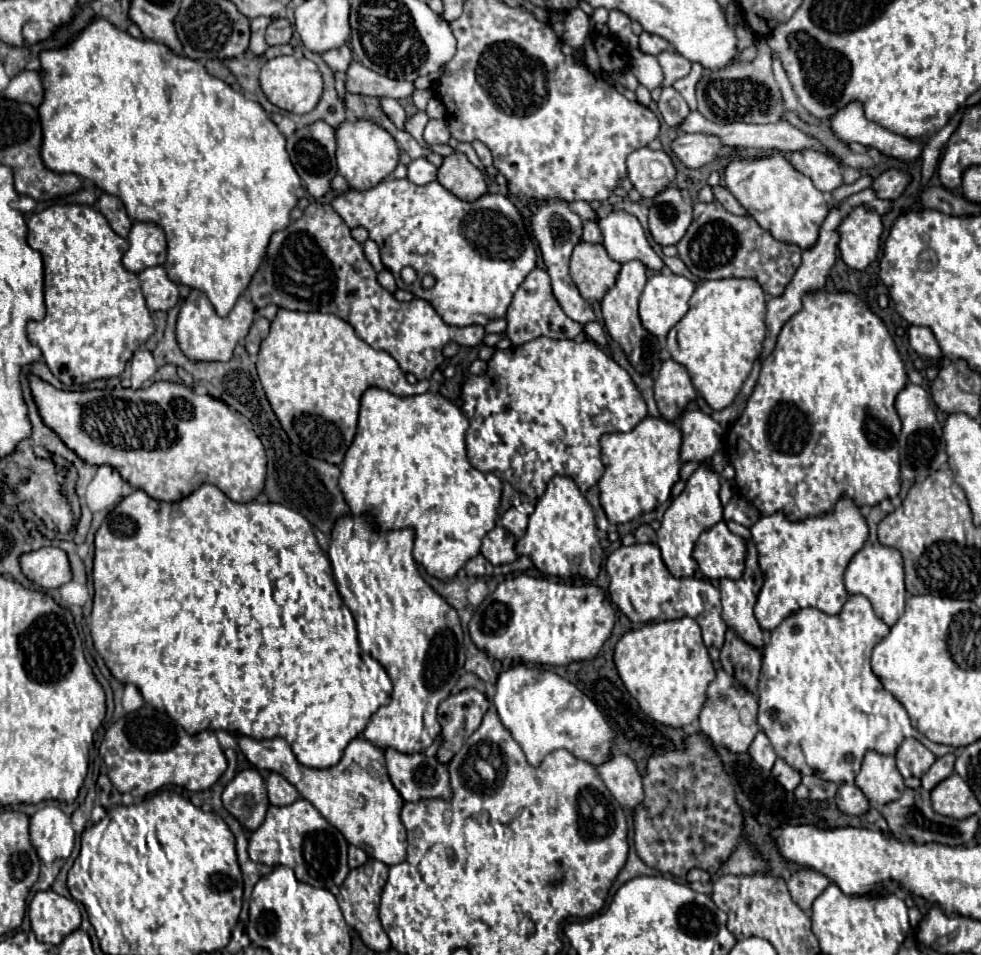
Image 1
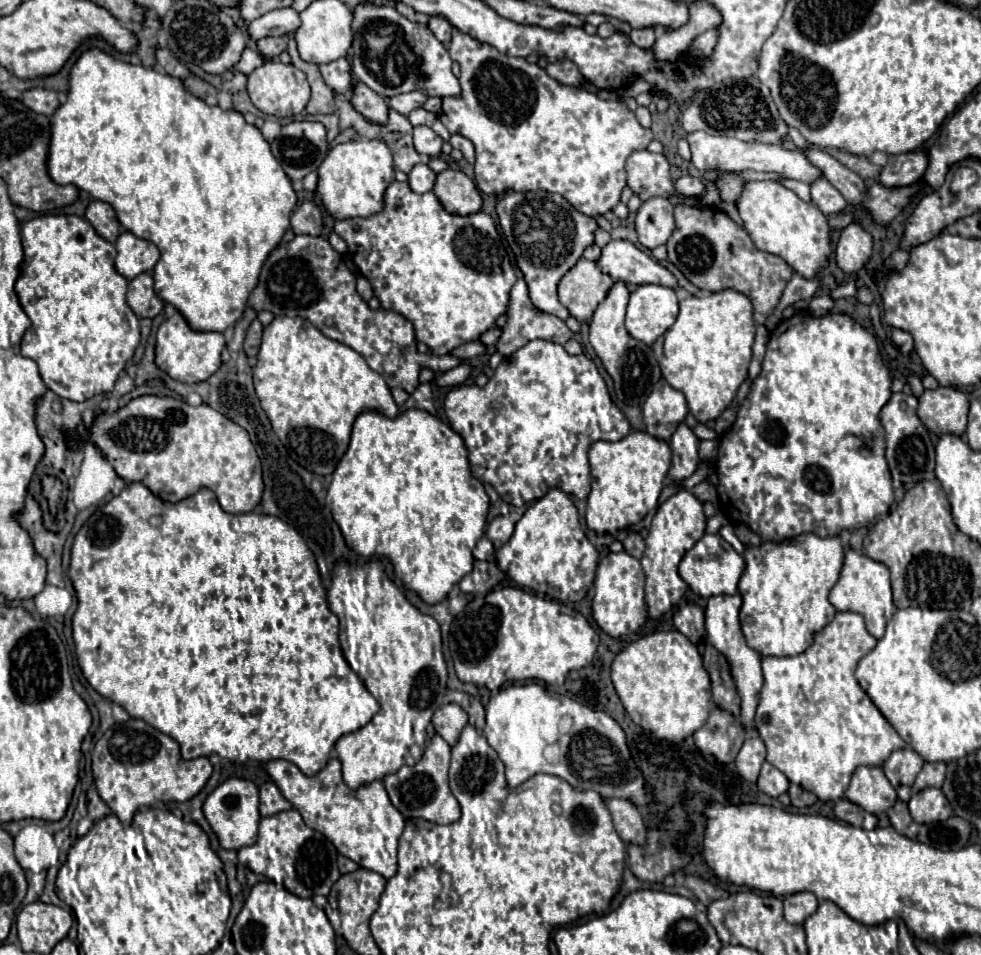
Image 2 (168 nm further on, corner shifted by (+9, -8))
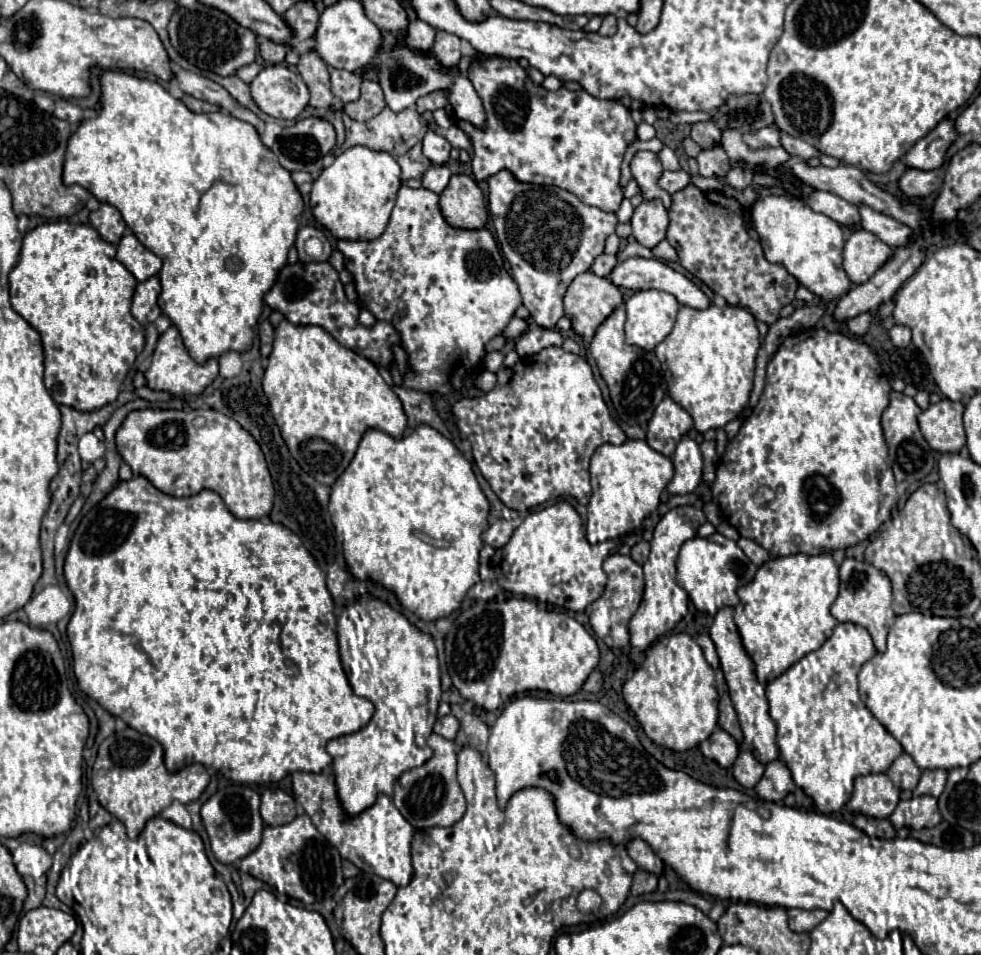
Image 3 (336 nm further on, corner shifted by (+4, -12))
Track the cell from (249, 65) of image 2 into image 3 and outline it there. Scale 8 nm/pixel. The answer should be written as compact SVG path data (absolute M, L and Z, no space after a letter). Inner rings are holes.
M253 62L253 64L247 64L247 66L239 68L239 70L237 70L237 76L249 84L249 82L261 72L261 68L263 68L263 66L259 66L257 62Z

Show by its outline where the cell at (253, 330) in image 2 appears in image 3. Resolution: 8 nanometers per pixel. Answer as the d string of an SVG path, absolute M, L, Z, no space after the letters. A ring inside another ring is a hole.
M265 320L259 324L259 340L261 340L261 356L267 358L271 354L271 344L273 344L273 326Z

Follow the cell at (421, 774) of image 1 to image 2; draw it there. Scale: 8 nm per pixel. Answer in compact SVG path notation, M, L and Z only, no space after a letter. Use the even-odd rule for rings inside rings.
M434 734L422 760L416 766L402 766L398 772L388 774L382 782L390 796L390 802L402 812L404 818L422 818L434 824L452 824L460 818L460 804L448 786L448 766L450 766L450 746L448 742Z

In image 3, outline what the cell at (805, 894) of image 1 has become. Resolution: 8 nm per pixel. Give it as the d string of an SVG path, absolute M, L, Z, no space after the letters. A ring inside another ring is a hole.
M791 908L787 910L789 914L789 928L793 932L811 932L821 920L825 920L825 916L829 914L827 910L799 910L799 908Z

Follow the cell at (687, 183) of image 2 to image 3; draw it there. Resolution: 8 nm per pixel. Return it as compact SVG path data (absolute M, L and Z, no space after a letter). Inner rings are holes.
M665 170L663 176L661 176L661 180L659 180L661 188L667 190L669 194L675 194L675 192L687 188L689 182L691 182L691 176L687 172L683 172L683 170L677 170L677 172L667 172Z

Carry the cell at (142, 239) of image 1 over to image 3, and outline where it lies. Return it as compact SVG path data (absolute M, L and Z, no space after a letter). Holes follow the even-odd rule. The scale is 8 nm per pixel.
M125 234L117 246L117 260L135 276L137 282L143 282L159 274L163 262L151 250L147 250L133 234Z

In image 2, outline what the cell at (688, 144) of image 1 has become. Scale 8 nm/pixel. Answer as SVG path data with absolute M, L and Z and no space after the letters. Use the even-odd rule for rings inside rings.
M692 132L688 134L688 144L692 150L692 164L698 170L718 170L718 172L740 172L740 170L756 170L756 172L776 172L784 178L802 180L806 184L812 184L822 178L820 168L808 162L808 158L800 150L786 150L784 146L772 146L772 144L758 144L758 142L740 142L736 138L728 136L712 136L706 132Z

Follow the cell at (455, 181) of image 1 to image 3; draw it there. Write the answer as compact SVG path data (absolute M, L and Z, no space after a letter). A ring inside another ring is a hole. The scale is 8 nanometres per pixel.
M465 174L451 176L447 188L439 196L445 220L455 228L483 228L487 220L487 204L477 182Z

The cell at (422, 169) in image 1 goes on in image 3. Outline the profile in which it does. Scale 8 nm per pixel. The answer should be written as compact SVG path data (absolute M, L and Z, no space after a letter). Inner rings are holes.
M431 166L431 168L425 172L425 176L421 178L421 184L423 184L427 190L431 190L431 192L441 194L443 188L447 186L449 178L451 178L451 172L449 172L447 166Z

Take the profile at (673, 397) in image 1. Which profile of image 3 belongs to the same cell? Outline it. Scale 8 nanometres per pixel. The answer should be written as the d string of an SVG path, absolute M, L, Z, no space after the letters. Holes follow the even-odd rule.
M665 396L649 420L647 444L665 456L673 456L677 442L691 430L691 426L691 414L671 396Z

